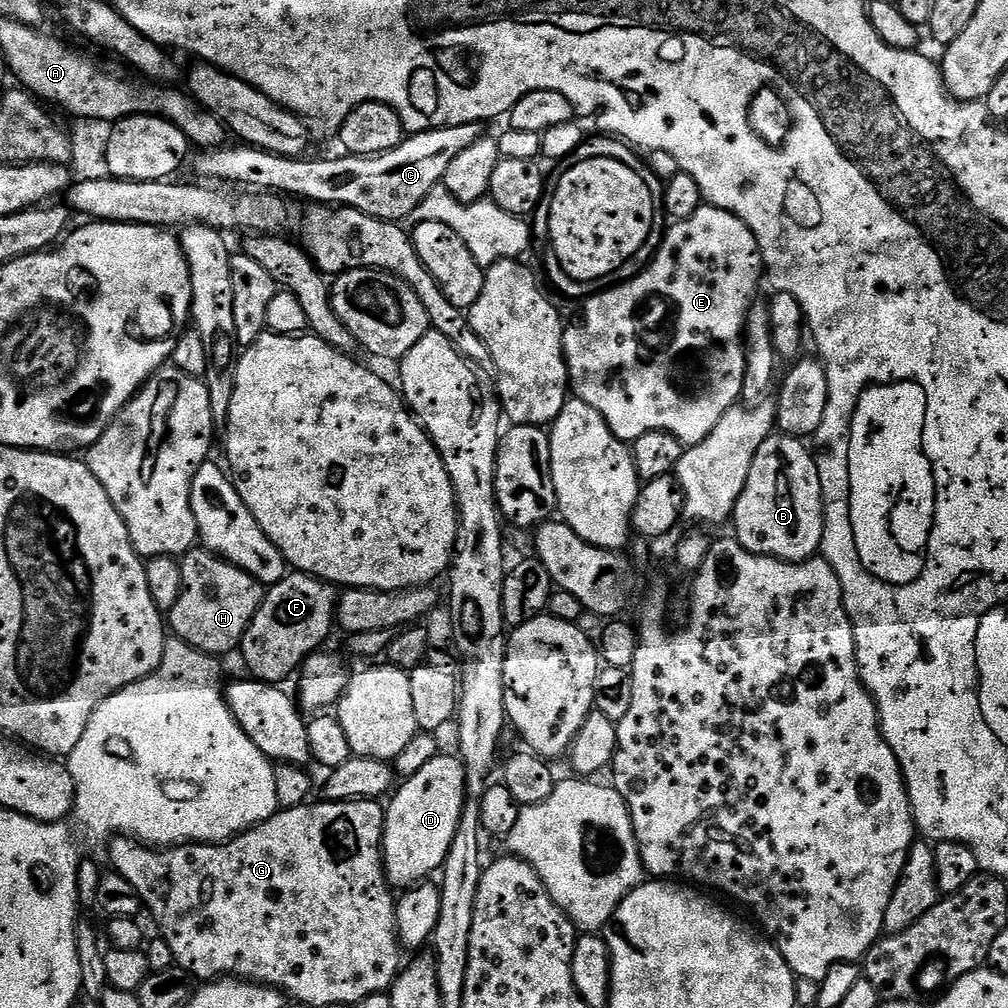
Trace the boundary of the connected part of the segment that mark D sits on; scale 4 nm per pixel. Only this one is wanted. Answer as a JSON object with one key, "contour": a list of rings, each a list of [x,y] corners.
{"contour":[[[444,754],[426,762],[418,774],[407,777],[391,793],[384,813],[383,846],[384,874],[389,885],[407,890],[427,881],[431,872],[439,873],[443,869],[450,842],[454,842],[462,818],[465,799],[464,766],[455,755]]]}

